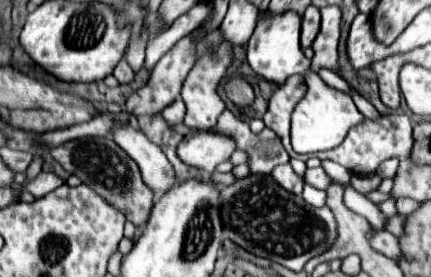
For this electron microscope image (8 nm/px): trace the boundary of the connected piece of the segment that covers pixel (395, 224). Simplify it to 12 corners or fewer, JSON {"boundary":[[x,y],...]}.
{"boundary":[[402,214],[392,216],[386,224],[394,236],[406,234],[406,218]]}

